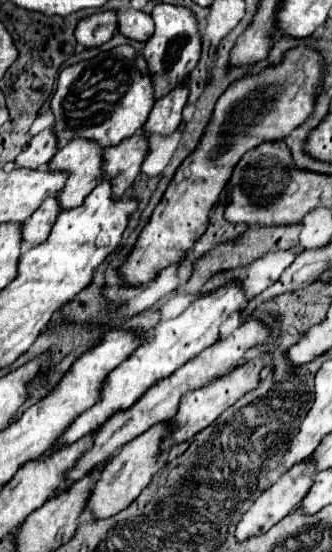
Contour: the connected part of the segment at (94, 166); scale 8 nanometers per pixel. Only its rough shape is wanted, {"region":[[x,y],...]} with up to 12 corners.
{"region":[[87,139],[59,149],[49,169],[69,173],[57,193],[73,209],[103,179],[103,149]]}

